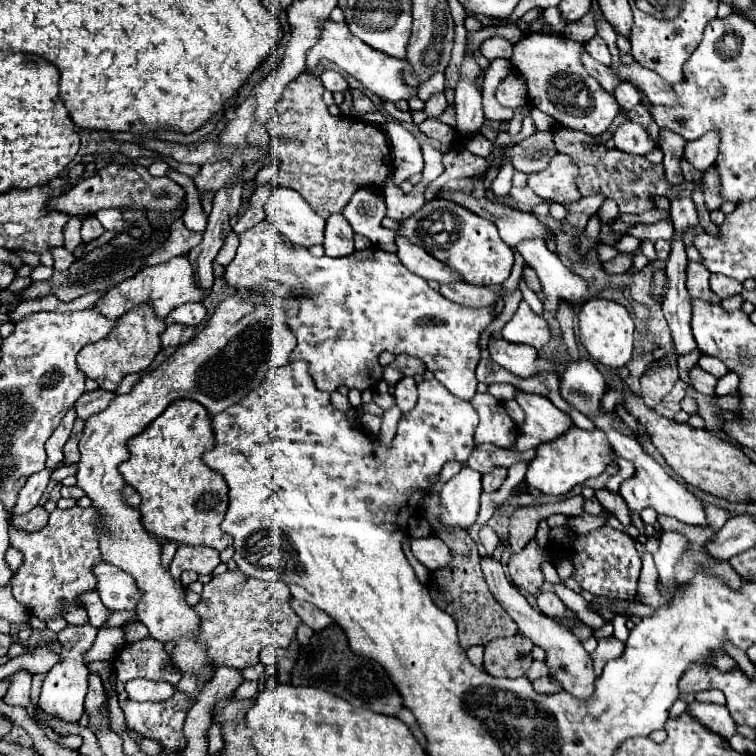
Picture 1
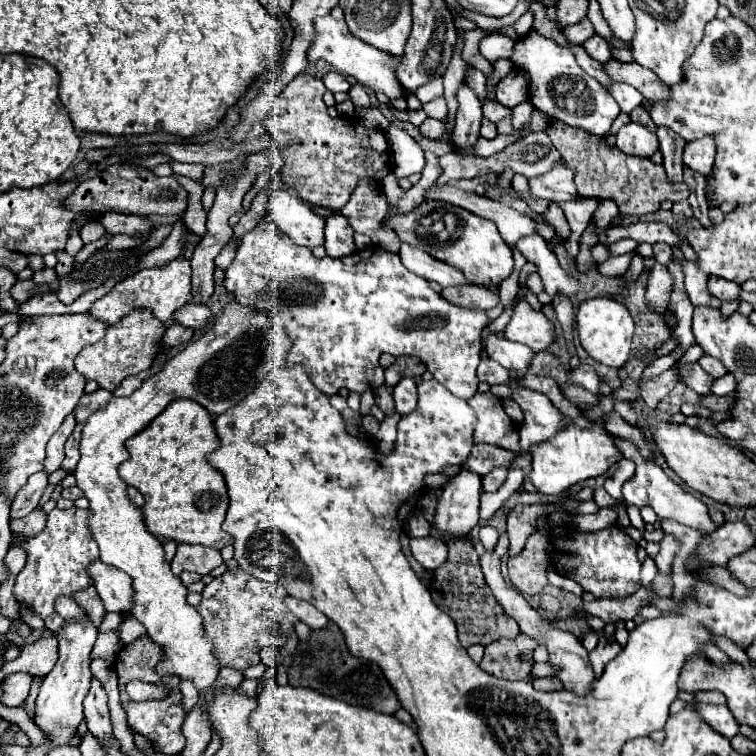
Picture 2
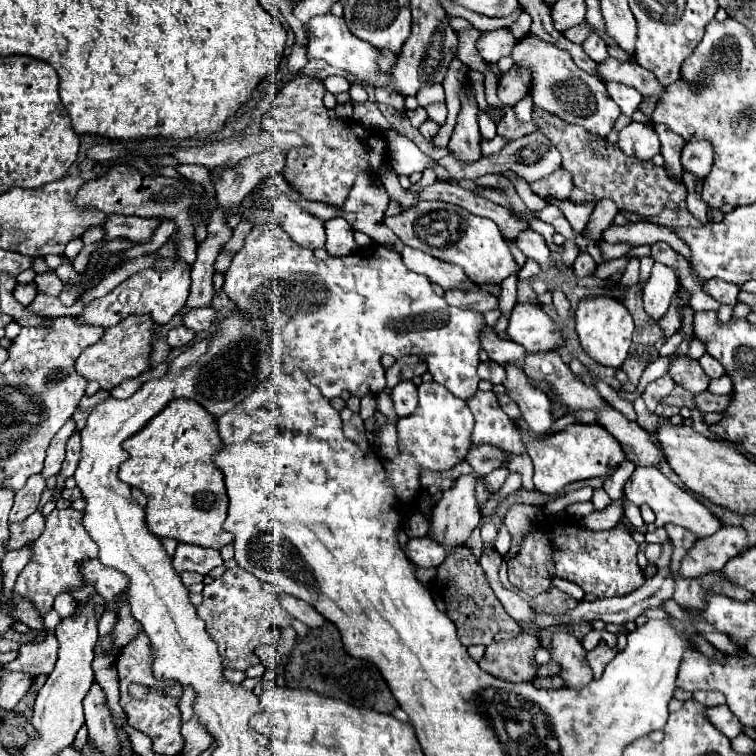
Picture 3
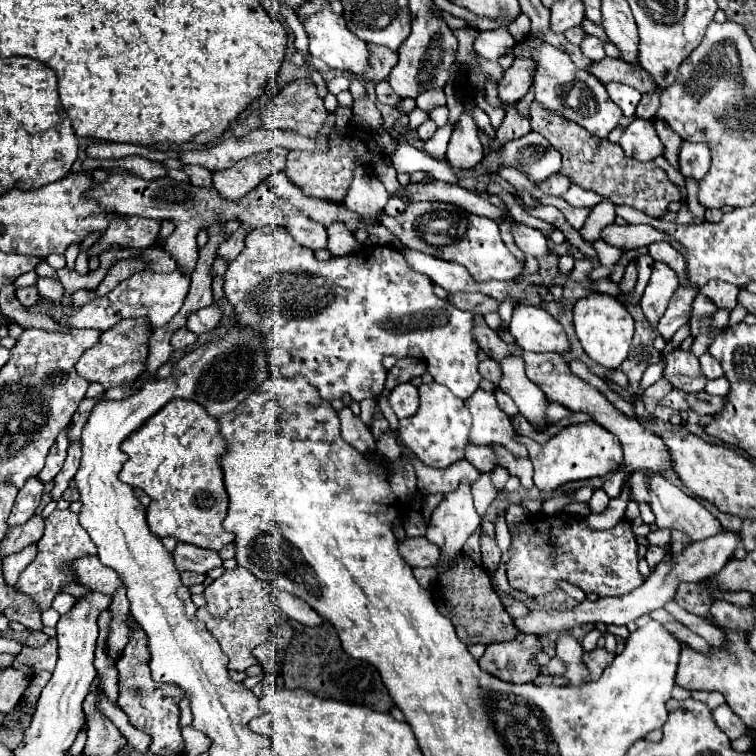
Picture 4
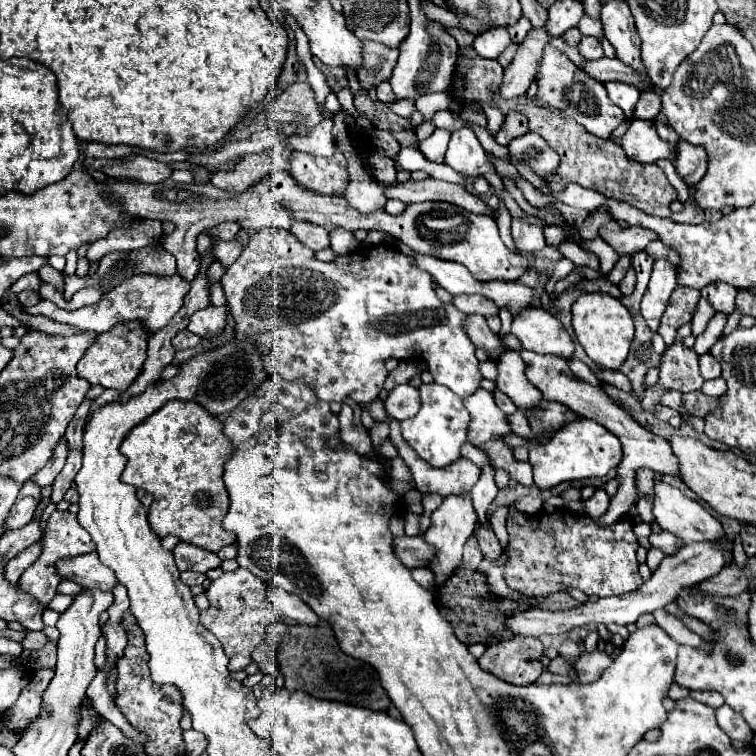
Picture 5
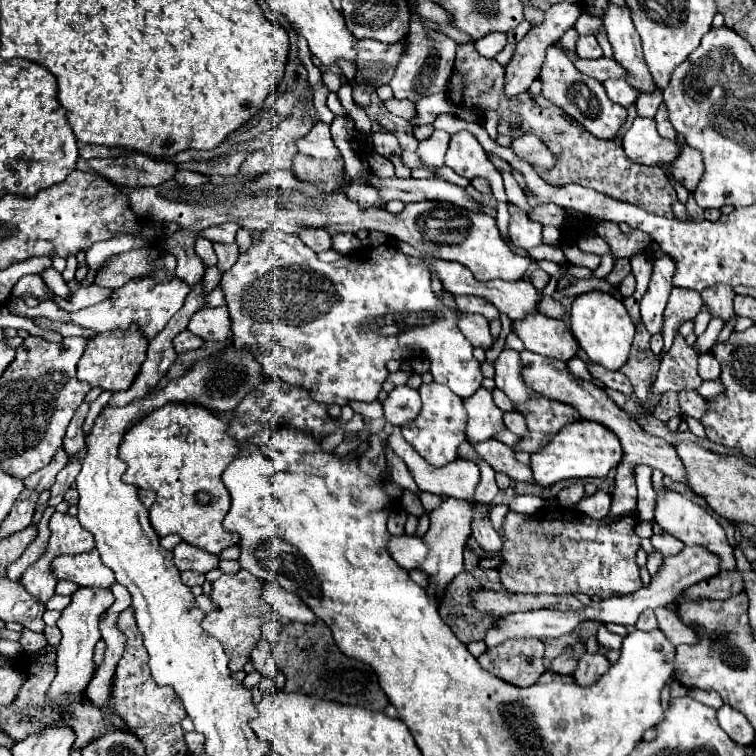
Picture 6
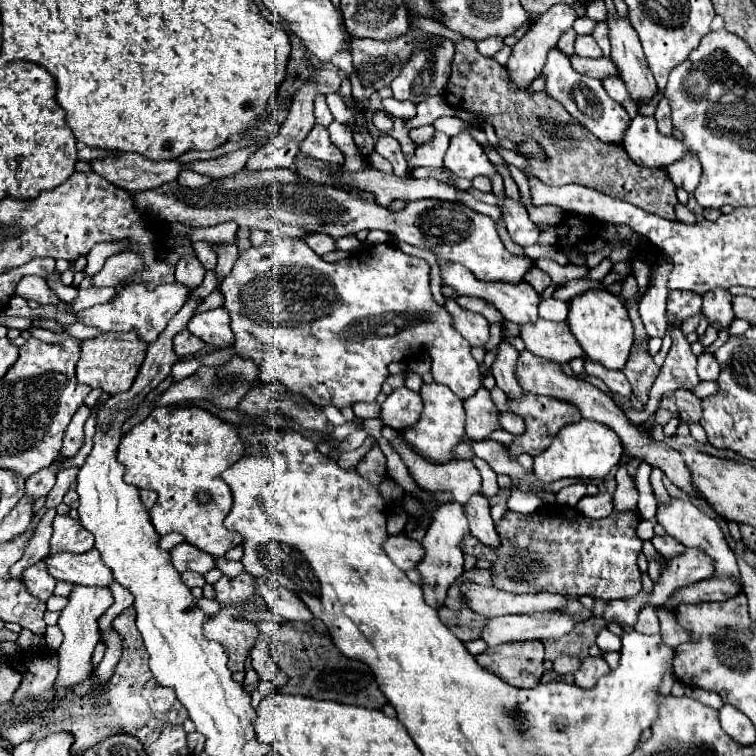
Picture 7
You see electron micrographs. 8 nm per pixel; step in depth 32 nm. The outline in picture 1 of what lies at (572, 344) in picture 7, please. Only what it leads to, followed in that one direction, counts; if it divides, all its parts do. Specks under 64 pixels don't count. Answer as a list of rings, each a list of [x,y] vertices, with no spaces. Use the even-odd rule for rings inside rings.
[[[522,300],[516,314],[502,328],[502,338],[516,344],[530,344],[536,350],[544,348],[550,340],[550,328],[546,320],[530,310],[530,306]]]

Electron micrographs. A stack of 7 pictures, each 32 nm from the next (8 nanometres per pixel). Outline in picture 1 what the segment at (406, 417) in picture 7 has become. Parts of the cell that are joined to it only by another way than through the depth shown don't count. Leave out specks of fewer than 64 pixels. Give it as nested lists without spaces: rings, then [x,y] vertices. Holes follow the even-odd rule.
[[[406,376],[404,380],[400,380],[400,382],[394,386],[394,398],[396,398],[396,404],[398,404],[398,408],[400,408],[402,412],[412,410],[414,404],[416,404],[416,398],[418,398],[414,378]]]

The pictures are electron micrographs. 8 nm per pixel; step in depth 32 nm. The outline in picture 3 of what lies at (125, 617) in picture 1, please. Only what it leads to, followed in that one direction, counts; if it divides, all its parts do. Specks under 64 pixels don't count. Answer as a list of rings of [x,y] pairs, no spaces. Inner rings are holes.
[[[105,611],[98,622],[98,633],[100,636],[110,634],[116,622],[117,616],[114,612]]]

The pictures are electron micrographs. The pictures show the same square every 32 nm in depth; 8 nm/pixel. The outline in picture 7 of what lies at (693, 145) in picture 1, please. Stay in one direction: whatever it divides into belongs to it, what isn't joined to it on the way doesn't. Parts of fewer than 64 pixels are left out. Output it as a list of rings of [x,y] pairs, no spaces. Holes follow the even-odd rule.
[[[688,152],[688,156],[684,156],[684,160],[670,164],[666,168],[666,172],[668,172],[670,180],[674,182],[674,186],[682,186],[688,194],[692,194],[700,182],[702,164],[694,152]]]

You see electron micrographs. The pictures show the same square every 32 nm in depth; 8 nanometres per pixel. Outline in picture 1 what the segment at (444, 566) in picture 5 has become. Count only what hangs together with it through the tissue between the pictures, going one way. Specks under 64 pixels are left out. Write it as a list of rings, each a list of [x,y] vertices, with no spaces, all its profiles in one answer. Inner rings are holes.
[[[468,464],[462,466],[458,476],[448,480],[440,492],[440,520],[448,528],[470,528],[476,520],[480,508],[480,472],[472,470]]]

